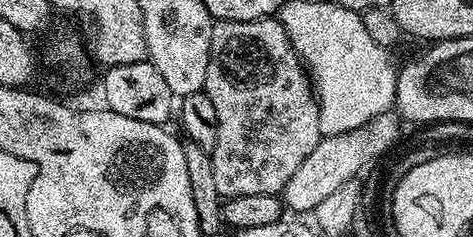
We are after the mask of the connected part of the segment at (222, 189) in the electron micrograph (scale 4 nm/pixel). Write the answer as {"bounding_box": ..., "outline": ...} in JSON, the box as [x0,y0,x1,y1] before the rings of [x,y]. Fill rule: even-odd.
{"bounding_box":[203,18,323,199],"outline":[[[278,18],[258,19],[257,21],[215,21],[211,25],[211,48],[209,49],[209,69],[205,73],[205,85],[203,90],[207,92],[209,101],[213,101],[213,110],[217,112],[217,145],[213,145],[210,151],[213,161],[213,178],[217,185],[217,193],[221,197],[232,199],[241,197],[245,193],[269,193],[279,195],[283,186],[293,177],[293,173],[317,149],[323,130],[319,124],[319,100],[315,97],[315,88],[311,82],[311,76],[307,74],[307,68],[299,60],[299,54],[295,51],[285,33],[285,29],[279,23]]]}

